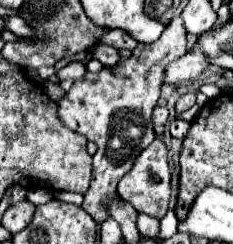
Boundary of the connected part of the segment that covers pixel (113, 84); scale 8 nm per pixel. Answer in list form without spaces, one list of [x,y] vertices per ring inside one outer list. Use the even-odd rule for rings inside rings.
[[[172,19],[162,37],[154,43],[140,43],[126,61],[120,61],[112,69],[102,69],[100,73],[86,73],[82,79],[74,81],[66,97],[58,101],[58,115],[60,121],[84,135],[88,141],[98,145],[94,155],[94,171],[92,171],[92,185],[84,195],[82,209],[100,225],[108,219],[108,207],[116,197],[118,181],[132,169],[136,155],[148,143],[154,141],[152,129],[152,109],[160,99],[160,87],[164,83],[164,69],[168,61],[176,61],[186,53],[186,29],[182,19]]]

